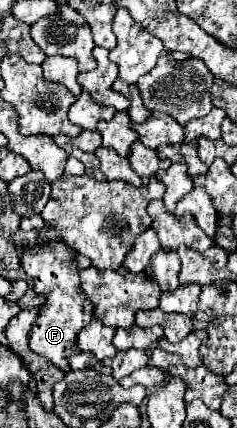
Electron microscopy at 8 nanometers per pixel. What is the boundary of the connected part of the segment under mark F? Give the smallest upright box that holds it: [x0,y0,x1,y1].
[22,226,92,374]

